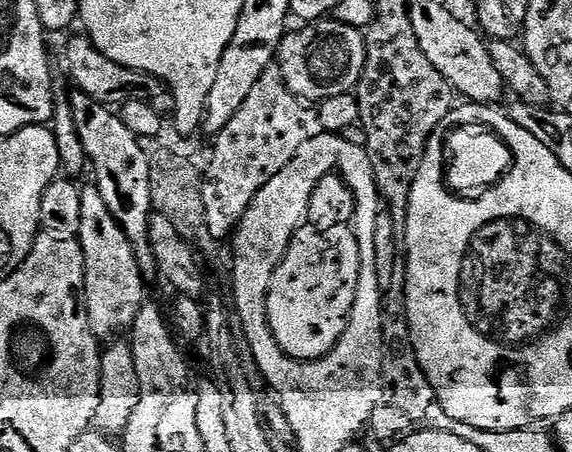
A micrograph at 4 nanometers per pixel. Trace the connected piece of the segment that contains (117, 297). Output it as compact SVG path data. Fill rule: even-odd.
M93 184L80 191L80 230L78 241L84 258L85 286L83 288L83 308L92 332L98 338L110 336L118 330L129 329L136 314L145 303L144 278L137 269L134 252L127 236L112 218L111 211L104 205L104 198Z

